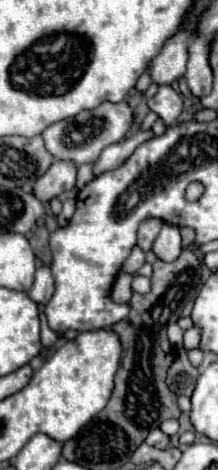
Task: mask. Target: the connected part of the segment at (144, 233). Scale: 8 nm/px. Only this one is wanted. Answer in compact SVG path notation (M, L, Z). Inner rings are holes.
M146 219L146 221L140 225L140 229L138 229L138 247L140 247L144 253L148 253L148 251L152 249L152 245L154 245L154 241L156 241L162 225L164 225L164 223L160 223L160 219Z

